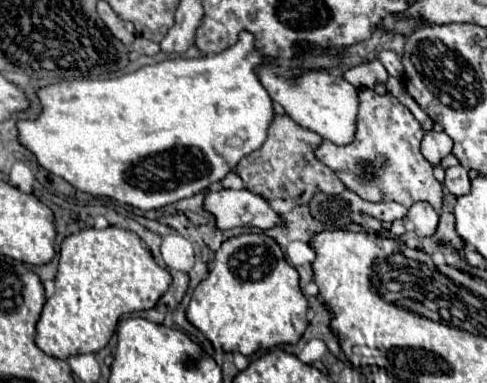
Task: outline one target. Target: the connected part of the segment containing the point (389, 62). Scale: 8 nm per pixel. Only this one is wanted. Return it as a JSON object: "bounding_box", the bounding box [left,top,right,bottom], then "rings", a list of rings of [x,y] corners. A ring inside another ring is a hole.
{"bounding_box":[379,51,403,77],"rings":[[[381,51],[379,59],[385,65],[389,75],[393,75],[393,77],[401,77],[403,75],[403,65],[401,65],[401,59],[397,57],[395,51]]]}

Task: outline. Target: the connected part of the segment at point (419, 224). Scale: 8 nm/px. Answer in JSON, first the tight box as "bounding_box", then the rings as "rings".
{"bounding_box":[407,201,439,237],"rings":[[[417,201],[409,207],[409,217],[407,217],[413,227],[415,233],[419,237],[431,237],[439,225],[439,213],[427,203],[427,201]]]}

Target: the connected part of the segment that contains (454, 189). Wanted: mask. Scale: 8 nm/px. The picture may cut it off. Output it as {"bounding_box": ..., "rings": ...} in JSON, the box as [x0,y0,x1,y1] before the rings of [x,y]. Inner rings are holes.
{"bounding_box":[445,165,471,197],"rings":[[[461,165],[449,167],[445,173],[447,173],[445,175],[445,187],[453,195],[461,197],[461,195],[467,195],[471,191],[471,183],[469,183],[469,175],[467,175],[467,169],[465,167],[461,167]]]}

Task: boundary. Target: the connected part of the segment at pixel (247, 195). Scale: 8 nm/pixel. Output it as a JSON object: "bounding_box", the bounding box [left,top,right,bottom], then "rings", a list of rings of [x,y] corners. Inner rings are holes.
{"bounding_box":[203,189,281,231],"rings":[[[247,189],[209,191],[205,195],[203,209],[215,217],[215,227],[219,231],[227,231],[233,227],[269,229],[281,225],[279,213],[273,211],[263,197]]]}

